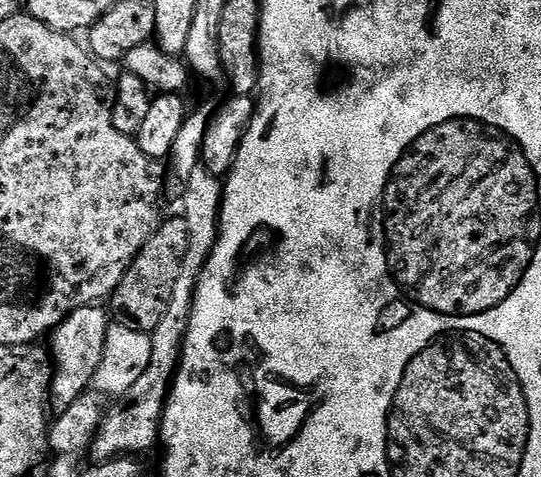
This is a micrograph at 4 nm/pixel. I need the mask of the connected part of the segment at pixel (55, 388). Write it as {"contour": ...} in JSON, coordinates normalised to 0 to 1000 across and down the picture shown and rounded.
{"contour":[[[157,639],[133,652],[133,660],[120,665],[91,700],[100,767],[92,830],[102,851],[107,847],[115,857],[133,853],[133,845],[140,845],[140,836],[148,836],[172,809],[177,778],[185,778],[185,753],[192,753],[192,719],[205,679],[205,658],[194,646]]]}

